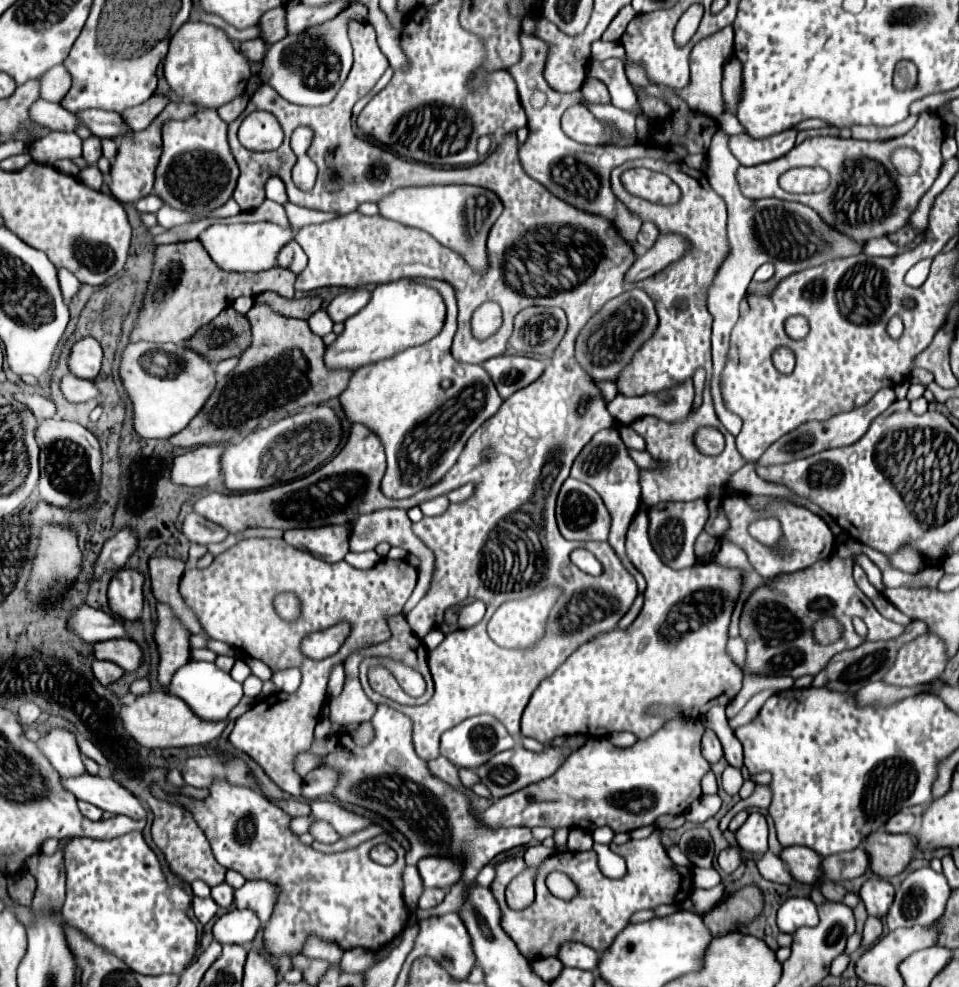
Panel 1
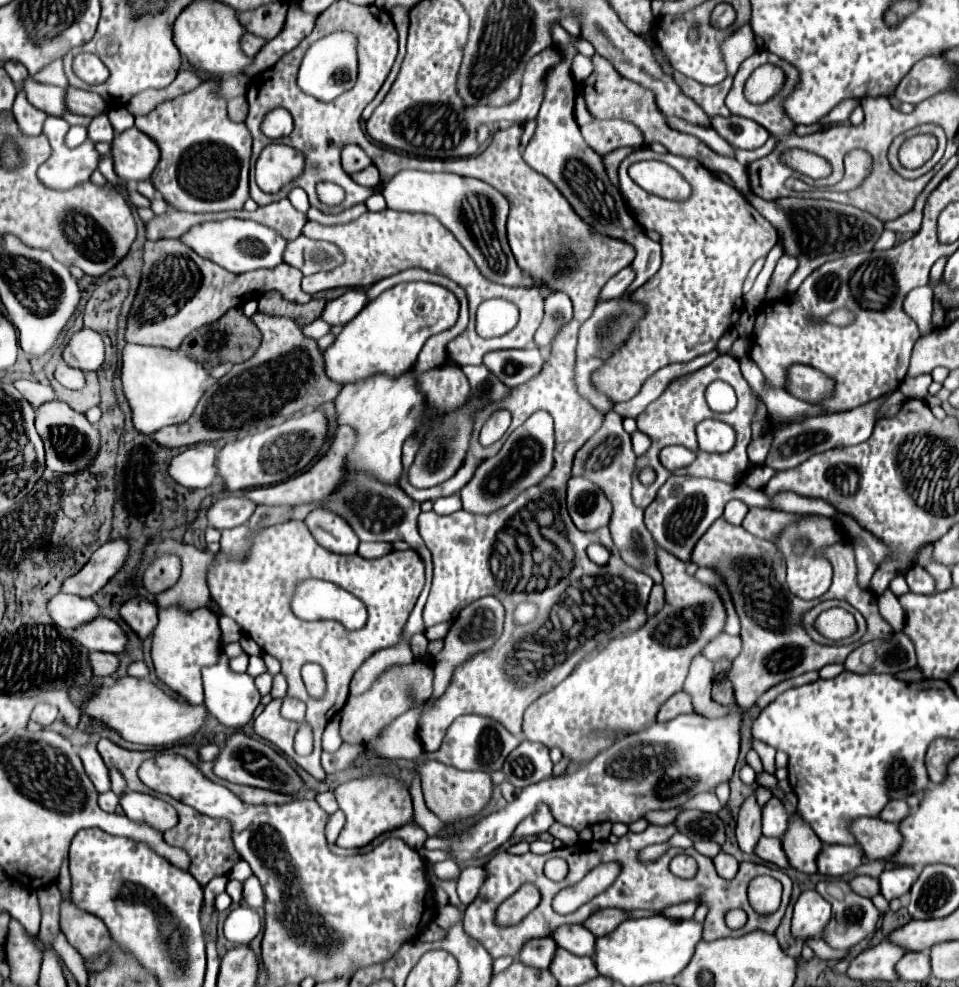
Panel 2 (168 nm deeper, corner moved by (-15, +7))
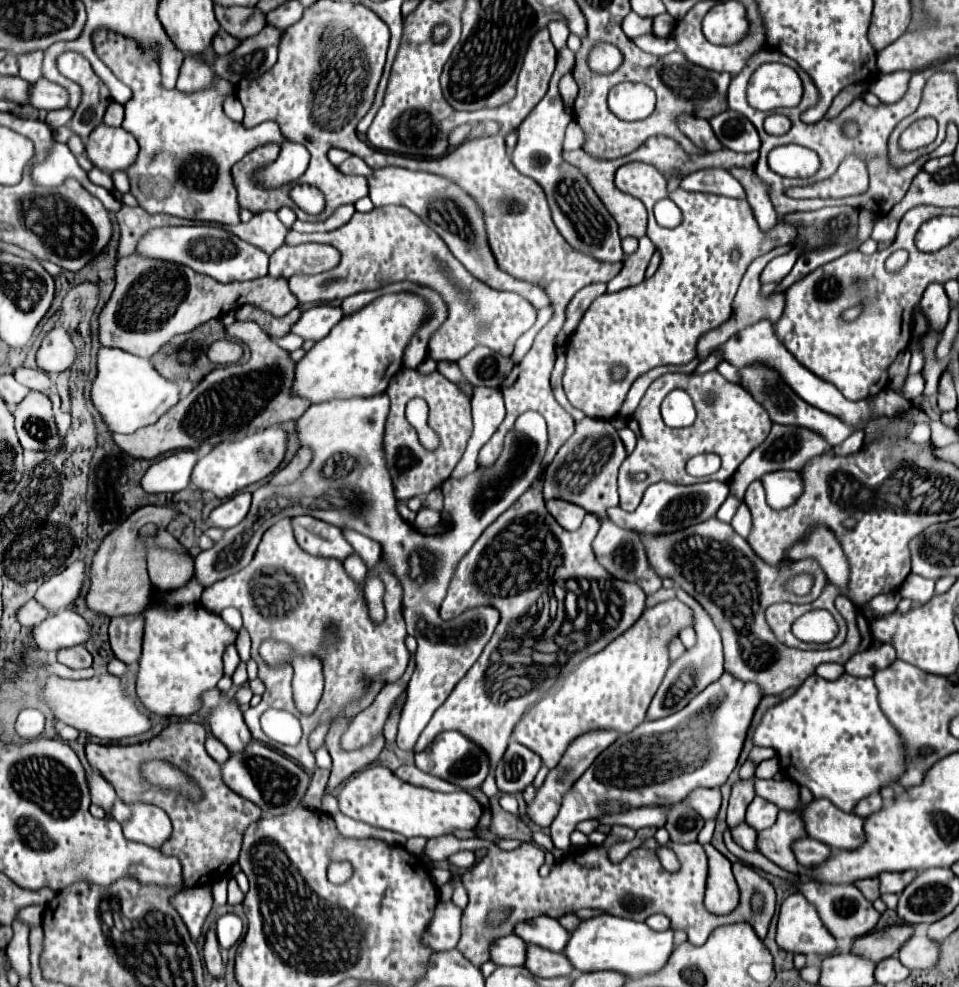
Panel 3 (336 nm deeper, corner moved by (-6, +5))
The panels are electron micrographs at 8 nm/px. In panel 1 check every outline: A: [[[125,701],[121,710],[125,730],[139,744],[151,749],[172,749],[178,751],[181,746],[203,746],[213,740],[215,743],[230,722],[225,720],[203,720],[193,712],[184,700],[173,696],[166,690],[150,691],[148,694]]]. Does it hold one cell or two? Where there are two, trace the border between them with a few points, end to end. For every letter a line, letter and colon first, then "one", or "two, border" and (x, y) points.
A: one

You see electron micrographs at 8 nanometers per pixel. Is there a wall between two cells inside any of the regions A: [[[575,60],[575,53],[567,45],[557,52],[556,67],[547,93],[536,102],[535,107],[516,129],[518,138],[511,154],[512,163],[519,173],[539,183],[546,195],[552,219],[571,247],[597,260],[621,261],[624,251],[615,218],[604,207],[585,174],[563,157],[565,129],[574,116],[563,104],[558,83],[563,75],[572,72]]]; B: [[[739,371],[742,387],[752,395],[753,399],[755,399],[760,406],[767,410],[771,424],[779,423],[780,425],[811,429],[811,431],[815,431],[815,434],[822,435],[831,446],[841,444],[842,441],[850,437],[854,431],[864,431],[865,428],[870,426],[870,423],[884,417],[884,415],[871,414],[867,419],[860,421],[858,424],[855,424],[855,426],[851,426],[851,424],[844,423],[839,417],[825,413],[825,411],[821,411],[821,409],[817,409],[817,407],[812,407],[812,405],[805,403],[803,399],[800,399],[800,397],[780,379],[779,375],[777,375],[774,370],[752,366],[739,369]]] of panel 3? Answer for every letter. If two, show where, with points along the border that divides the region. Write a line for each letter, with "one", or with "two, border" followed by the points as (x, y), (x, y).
A: one
B: one

